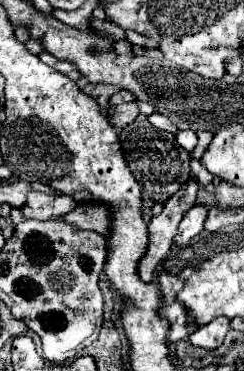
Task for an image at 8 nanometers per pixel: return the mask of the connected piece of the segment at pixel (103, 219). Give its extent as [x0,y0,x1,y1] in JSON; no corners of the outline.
[63,204,109,236]

